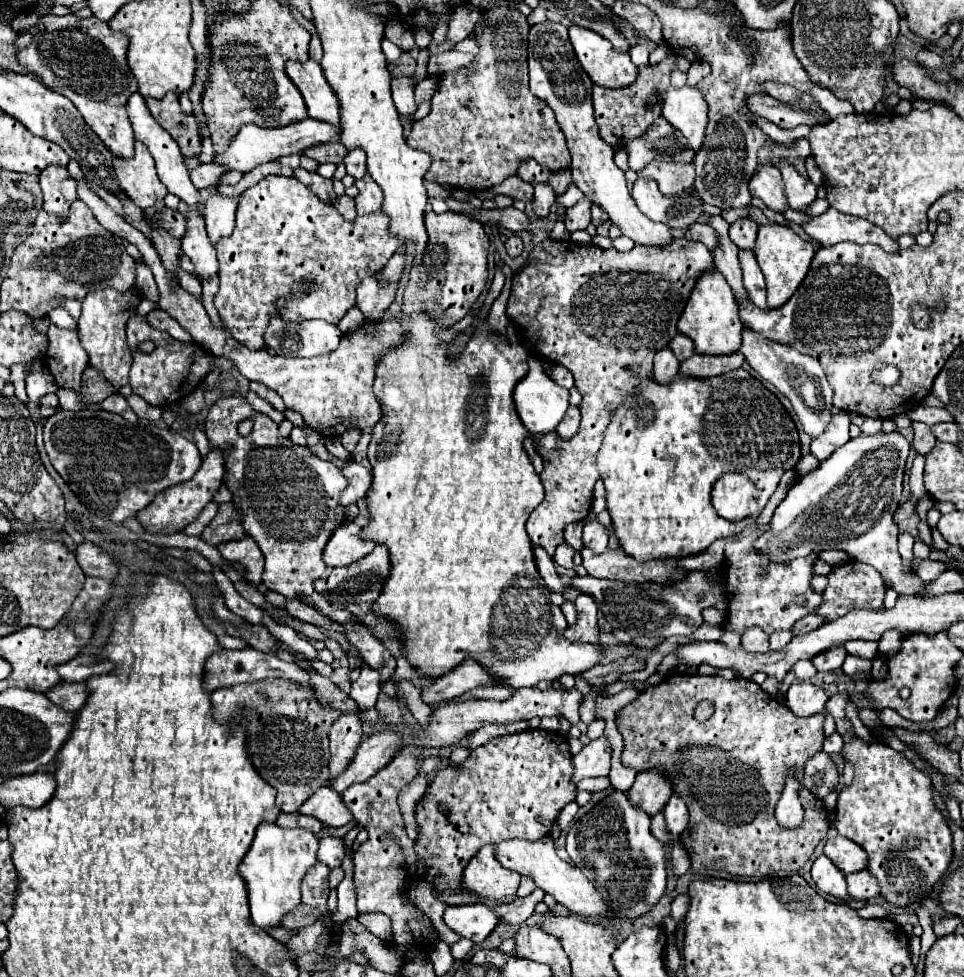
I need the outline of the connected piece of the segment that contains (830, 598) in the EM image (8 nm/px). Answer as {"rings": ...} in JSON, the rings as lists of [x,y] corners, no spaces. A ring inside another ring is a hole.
{"rings":[[[848,562],[848,564],[832,568],[828,578],[854,578],[854,586],[846,580],[830,580],[828,582],[828,586],[822,594],[822,604],[818,608],[818,612],[824,618],[828,618],[828,620],[840,618],[840,616],[848,614],[852,608],[856,608],[856,610],[862,610],[862,608],[864,610],[874,610],[874,608],[882,606],[882,598],[886,594],[886,588],[884,588],[884,580],[880,578],[880,572],[872,570],[872,566],[860,564],[860,562]]]}

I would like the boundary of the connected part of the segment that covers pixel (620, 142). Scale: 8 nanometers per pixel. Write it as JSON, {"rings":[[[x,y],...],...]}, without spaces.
{"rings":[[[668,54],[668,58],[664,62],[660,62],[658,66],[642,66],[636,82],[626,88],[610,90],[610,88],[602,88],[602,86],[594,86],[594,92],[592,92],[594,114],[596,114],[596,122],[598,122],[602,140],[608,142],[610,146],[618,148],[618,146],[626,146],[630,140],[644,134],[648,130],[648,126],[662,114],[664,94],[668,92],[668,86],[670,86],[670,74],[674,70],[680,70],[686,74],[688,68],[690,68],[690,62],[686,58]]]}

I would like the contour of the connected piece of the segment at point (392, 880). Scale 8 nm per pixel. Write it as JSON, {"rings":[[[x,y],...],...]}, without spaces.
{"rings":[[[410,748],[400,750],[400,754],[382,768],[376,776],[372,776],[368,782],[354,784],[348,790],[344,790],[342,798],[344,804],[352,810],[354,818],[360,826],[364,826],[370,834],[368,842],[364,842],[352,856],[354,862],[354,888],[356,888],[356,906],[360,914],[366,912],[380,912],[390,916],[392,920],[392,942],[394,950],[400,954],[400,958],[410,960],[416,954],[422,954],[428,950],[428,944],[424,942],[420,928],[424,924],[430,926],[430,920],[414,906],[406,904],[402,898],[402,892],[410,888],[412,882],[420,880],[420,868],[418,868],[418,856],[414,852],[414,840],[406,836],[402,814],[398,810],[398,792],[416,778],[418,774],[418,760],[410,752]]]}

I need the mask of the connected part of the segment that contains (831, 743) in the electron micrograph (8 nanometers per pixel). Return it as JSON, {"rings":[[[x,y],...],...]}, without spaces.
{"rings":[[[836,732],[832,736],[828,736],[828,738],[824,738],[824,752],[826,754],[840,754],[842,746],[844,746],[844,740]]]}

